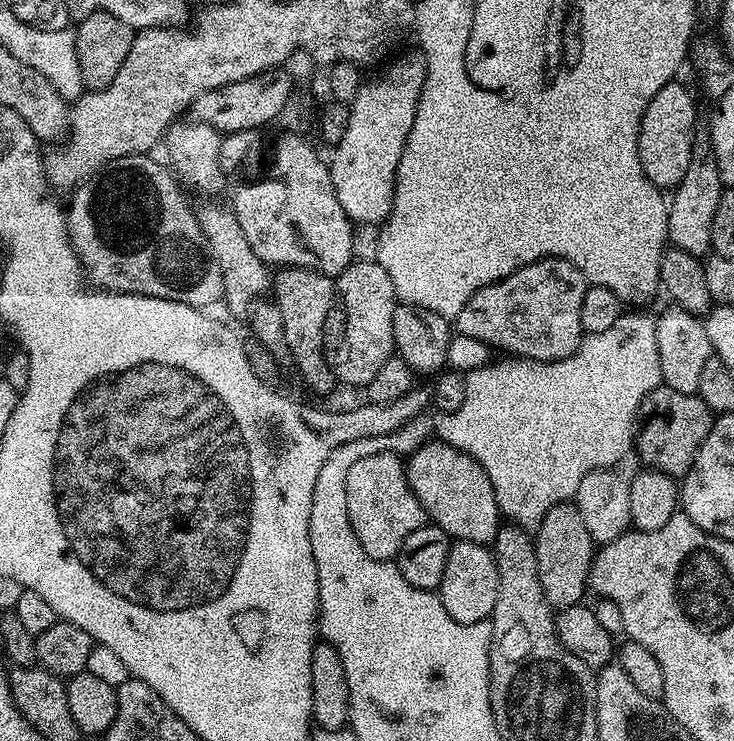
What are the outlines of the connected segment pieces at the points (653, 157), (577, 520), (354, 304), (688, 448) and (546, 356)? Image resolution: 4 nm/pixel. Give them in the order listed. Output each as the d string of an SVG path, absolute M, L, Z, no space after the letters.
M680 83L662 86L662 90L650 98L650 106L646 106L642 114L638 134L638 158L642 162L642 170L652 185L661 190L674 190L682 178L686 178L686 166L690 166L692 146L698 135L696 100L691 90Z
M576 503L559 504L546 510L546 518L542 518L540 527L535 529L534 543L538 582L542 582L542 594L546 594L549 606L559 610L581 603L585 599L584 591L590 588L588 575L592 569L594 545Z
M356 258L341 276L335 277L334 283L338 293L339 307L344 307L344 337L341 338L336 353L334 351L331 353L332 373L336 375L337 381L341 385L353 384L354 387L364 390L367 389L370 382L374 382L378 370L382 370L384 363L393 356L396 350L394 310L398 301L394 282L390 282L390 274L386 274L386 270L382 270L382 266L375 259L360 260L360 258Z
M658 387L650 390L640 404L638 431L634 436L634 452L645 460L649 469L683 478L694 466L694 458L710 434L714 414L696 394L678 394L678 390Z
M536 260L493 284L487 284L462 306L454 328L466 338L478 338L497 353L526 360L565 360L578 350L586 333L582 326L582 298L590 287L569 260Z

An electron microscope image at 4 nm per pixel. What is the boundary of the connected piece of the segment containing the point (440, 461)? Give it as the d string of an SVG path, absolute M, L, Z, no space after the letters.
M433 438L420 445L407 457L409 486L424 507L427 519L437 524L453 541L469 540L475 544L491 545L502 526L500 507L494 498L494 486L486 478L486 470L462 450Z

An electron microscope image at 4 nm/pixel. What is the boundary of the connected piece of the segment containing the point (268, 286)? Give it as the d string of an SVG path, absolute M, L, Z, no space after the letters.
M204 202L201 208L195 209L196 221L212 251L212 257L218 262L218 270L222 270L224 283L223 303L238 319L247 321L252 314L252 307L261 298L267 297L272 291L273 273L269 265L264 263L254 250L250 250L250 242L246 242L246 234L242 234L242 226L238 226L236 213L220 202Z

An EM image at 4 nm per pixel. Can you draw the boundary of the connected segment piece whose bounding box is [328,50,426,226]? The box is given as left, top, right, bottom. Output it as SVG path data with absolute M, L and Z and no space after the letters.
M419 50L413 52L401 51L396 64L392 64L377 80L365 79L361 83L356 97L350 105L350 122L346 122L346 134L331 149L330 178L334 182L334 190L338 202L342 202L342 210L357 225L383 225L387 220L396 189L396 171L402 158L402 150L406 146L406 138L410 134L410 126L414 126L414 114L418 110L418 98L422 94L422 86L426 78L426 58Z

